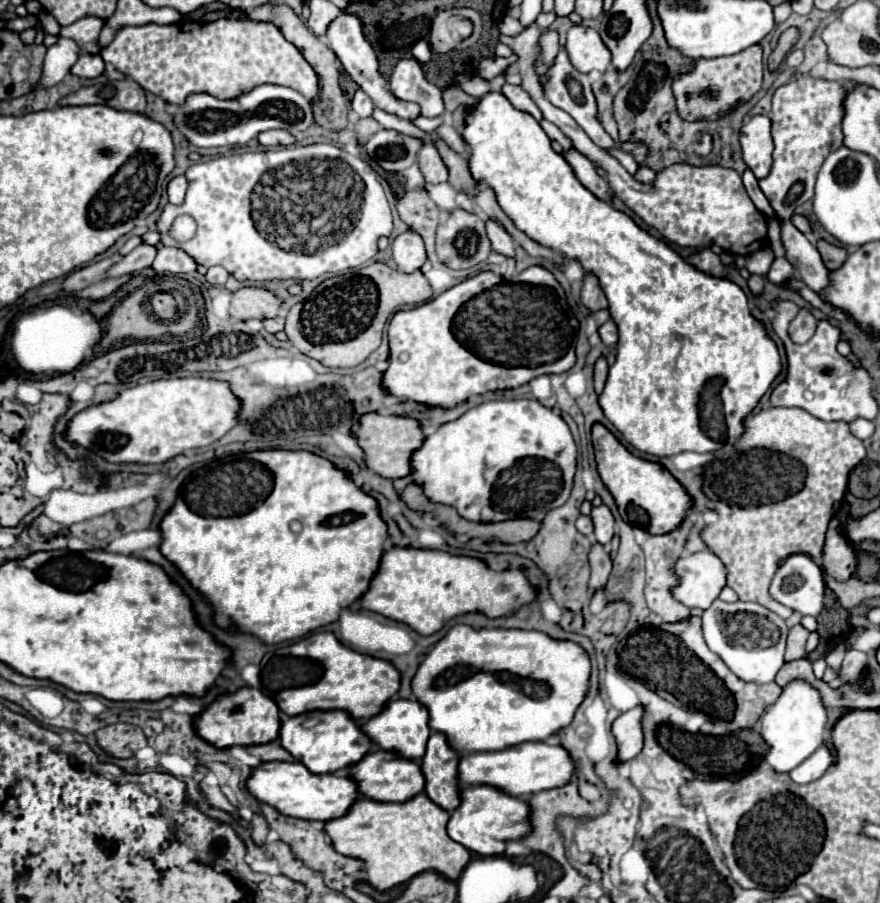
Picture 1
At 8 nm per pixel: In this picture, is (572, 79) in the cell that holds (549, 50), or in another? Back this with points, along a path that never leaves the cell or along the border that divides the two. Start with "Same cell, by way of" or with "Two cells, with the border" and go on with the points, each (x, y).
Two cells, with the border (542, 84), (546, 84), (547, 69), (549, 69), (552, 65), (552, 62), (555, 61), (556, 54), (559, 53), (559, 49), (561, 48)

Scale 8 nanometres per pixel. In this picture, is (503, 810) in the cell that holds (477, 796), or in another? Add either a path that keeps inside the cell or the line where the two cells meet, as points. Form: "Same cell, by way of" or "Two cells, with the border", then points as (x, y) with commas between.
Same cell, by way of (492, 798)

